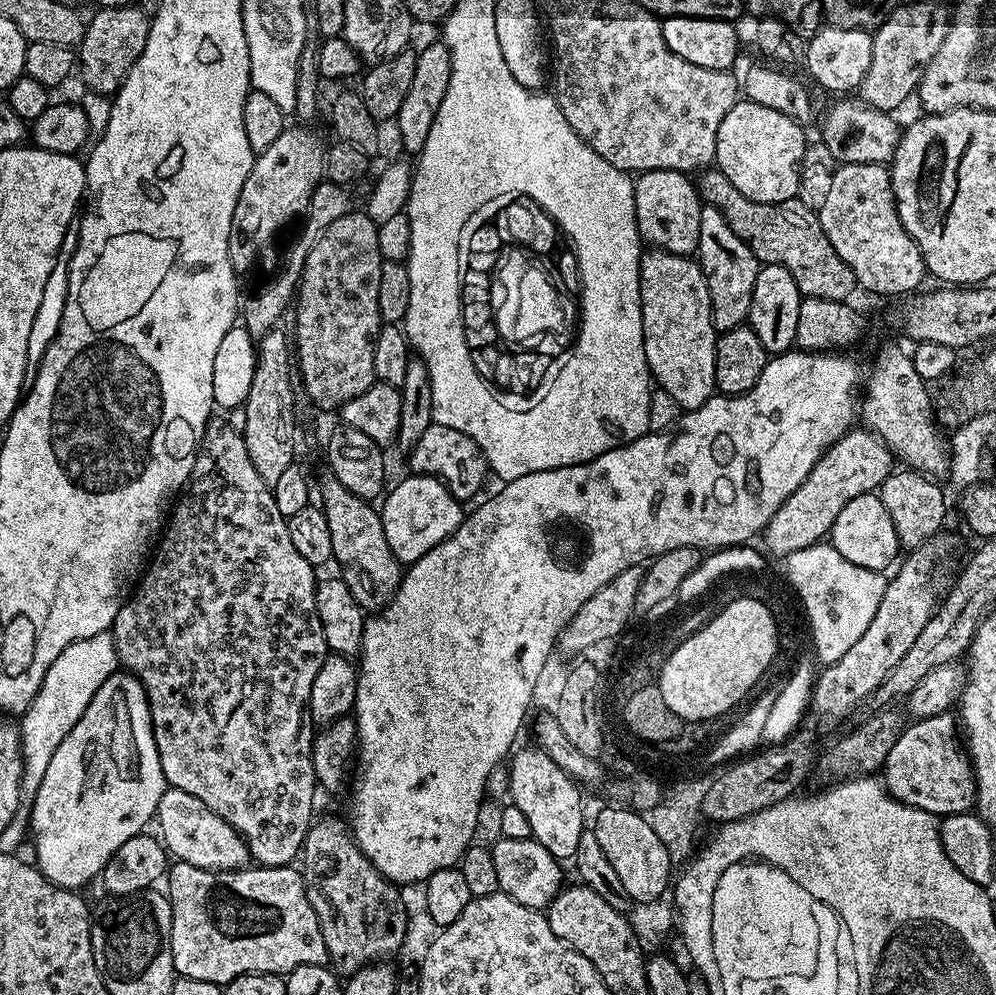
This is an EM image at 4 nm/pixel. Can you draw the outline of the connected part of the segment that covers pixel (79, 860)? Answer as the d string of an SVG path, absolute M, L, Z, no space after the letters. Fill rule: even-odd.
M117 670L102 682L102 686L98 686L74 730L62 738L62 746L54 750L54 758L50 758L46 774L42 774L42 786L38 786L35 796L31 797L30 844L32 840L36 847L36 867L58 886L83 889L83 884L103 873L106 862L122 842L130 842L130 838L147 829L144 827L148 823L153 823L165 787L144 683L127 670Z

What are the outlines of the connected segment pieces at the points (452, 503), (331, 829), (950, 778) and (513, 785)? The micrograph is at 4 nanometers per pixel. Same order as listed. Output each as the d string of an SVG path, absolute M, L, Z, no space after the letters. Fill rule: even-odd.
M408 474L408 477L405 480L398 481L393 486L392 493L390 492L391 488L387 495L383 497L383 500L385 499L384 505L379 505L378 511L382 526L386 530L386 538L390 542L390 550L395 554L401 565L410 565L418 558L422 558L422 554L434 550L434 546L438 546L450 534L454 534L454 530L460 525L462 519L461 501L453 498L450 490L438 476Z
M328 816L325 820L317 819L308 829L302 849L302 871L304 884L308 887L308 901L318 914L318 926L322 926L322 938L326 942L328 959L331 967L341 977L347 978L359 968L368 964L387 961L401 951L406 938L406 906L400 897L400 888L388 880L362 854L351 834L349 825L343 819L335 820Z
M947 711L909 723L886 758L882 769L882 783L898 803L926 810L937 818L953 816L959 812L972 812L976 802L976 779L972 773L972 761L969 760L967 751L962 750L957 717Z
M539 746L515 749L507 765L508 791L510 802L526 814L530 822L532 839L546 846L550 854L561 862L571 861L578 850L578 838L586 831L584 824L584 804L580 801L581 789L577 781L566 774L548 757ZM577 788L577 789L576 789Z

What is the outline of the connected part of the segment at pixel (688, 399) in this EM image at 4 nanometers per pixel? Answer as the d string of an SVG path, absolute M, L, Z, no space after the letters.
M660 248L645 251L640 257L640 305L644 323L644 349L648 370L659 391L670 394L682 410L702 406L716 392L714 354L717 331L712 325L712 307L708 278L692 256L663 252Z

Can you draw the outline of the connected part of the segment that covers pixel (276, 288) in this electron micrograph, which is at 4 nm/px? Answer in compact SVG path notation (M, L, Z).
M327 178L321 180L316 187L308 203L306 219L303 221L303 223L305 222L304 229L301 230L300 237L293 242L292 249L289 250L288 257L284 260L284 269L269 284L262 285L249 300L247 297L243 301L242 325L252 337L259 338L277 327L281 323L284 313L293 307L302 278L302 270L306 266L306 258L310 254L314 242L318 242L318 238L322 238L326 226L330 226L330 222L334 222L334 218L342 218L342 214L350 214L361 207L362 196L360 198L356 191L355 187L335 184L334 181Z

